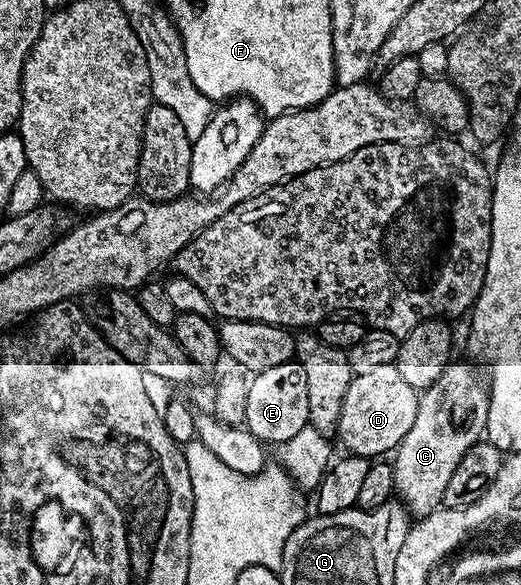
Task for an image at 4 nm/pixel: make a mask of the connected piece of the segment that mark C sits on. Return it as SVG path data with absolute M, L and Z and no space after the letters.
M448 363L446 369L442 369L442 377L419 392L420 404L414 425L410 425L410 433L406 433L396 446L391 460L395 494L409 516L423 517L441 510L446 485L450 485L450 477L454 469L458 469L458 461L462 461L470 448L485 438L488 383L485 376L484 379L480 376L481 368L468 363Z

